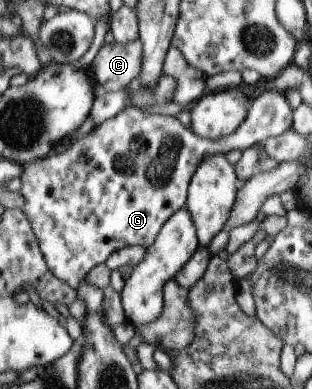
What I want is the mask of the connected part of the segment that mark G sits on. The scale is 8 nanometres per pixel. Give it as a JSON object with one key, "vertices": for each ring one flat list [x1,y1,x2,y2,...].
{"vertices":[[269,87,267,91,263,91,261,95,255,97,249,102,249,107,247,109,247,114,245,115,245,120,227,137,219,137,219,139,209,140,197,135,193,135,191,131,185,129,183,125,180,125,179,121,175,117,168,117,167,115,157,115,155,113,147,113,147,111,141,111,137,106,127,106,122,111,119,111,117,115,103,121,100,125,94,126,89,133,76,139,75,141,65,142,58,146,52,153,48,154,42,159,34,160,30,163,21,164,21,175,19,175,19,180,21,181,21,187,19,188,19,193,23,197,23,211,27,221,29,221,29,226,33,231,35,240,37,241,39,252,42,254,44,261,46,262,47,268,53,276,65,283,68,287,75,290,77,289,79,283,84,280,85,275,93,268,95,265,100,265,107,260,115,251,122,249,123,247,129,246,139,246,143,248,149,247,151,243,155,240,161,225,165,224,165,221,175,212,177,209,181,209,186,201,186,192,189,181,195,173,197,165,205,159,212,155,224,155,231,150,243,151,249,147,255,145,255,143,263,144,269,137,277,137,281,135,286,130,289,130,292,125,292,113,291,107,287,103,284,95,275,91,273,88]]}

